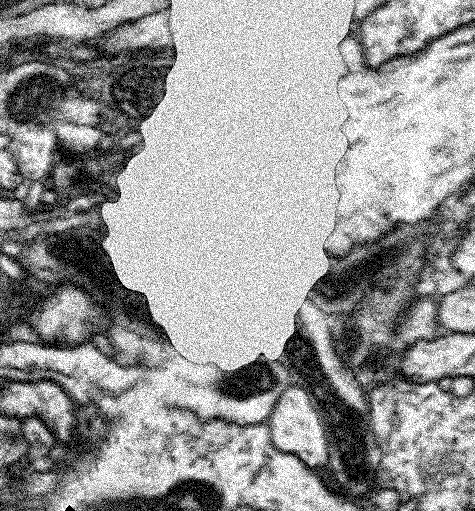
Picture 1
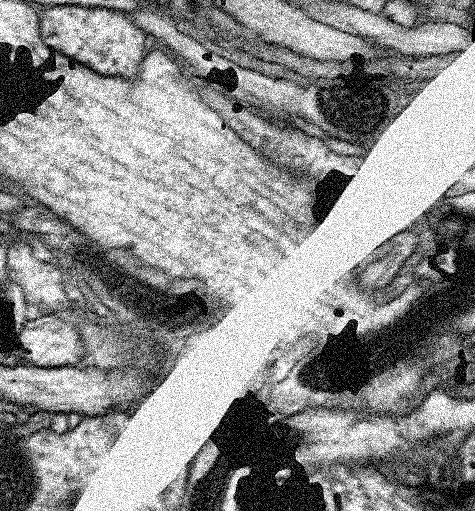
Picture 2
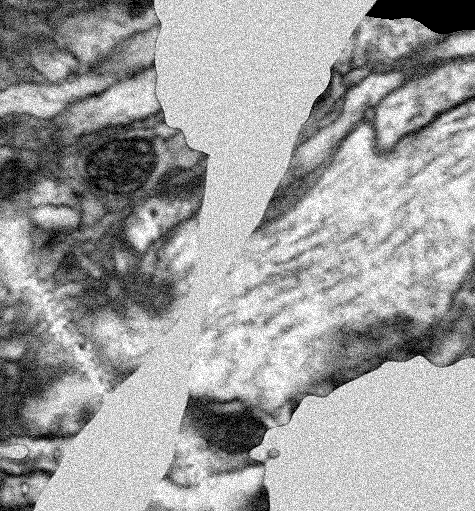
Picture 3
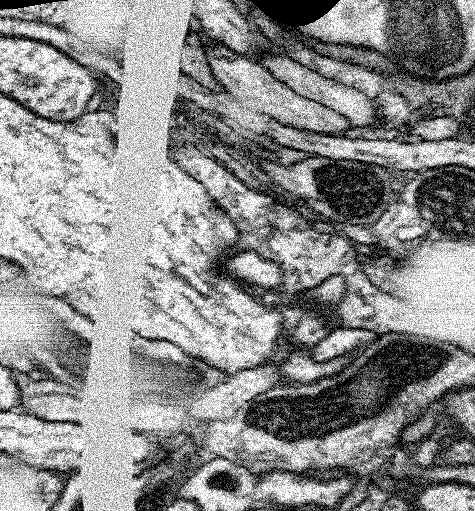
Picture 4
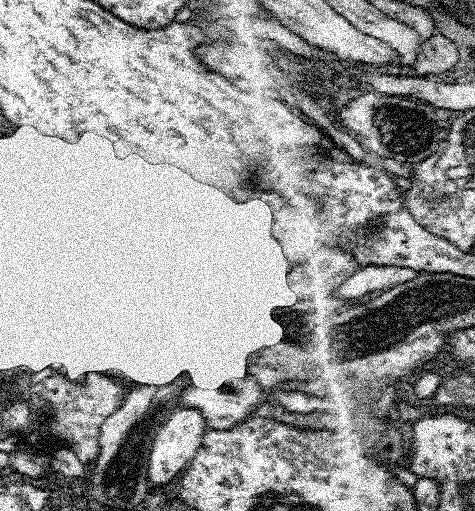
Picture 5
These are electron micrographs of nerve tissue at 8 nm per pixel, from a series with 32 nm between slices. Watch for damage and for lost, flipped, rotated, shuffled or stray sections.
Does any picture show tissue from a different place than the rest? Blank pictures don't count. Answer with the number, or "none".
none

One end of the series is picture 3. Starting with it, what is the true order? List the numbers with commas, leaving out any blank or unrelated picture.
3, 1, 2, 4, 5

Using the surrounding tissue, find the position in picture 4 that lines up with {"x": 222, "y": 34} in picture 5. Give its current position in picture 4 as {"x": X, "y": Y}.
{"x": 177, "y": 127}

